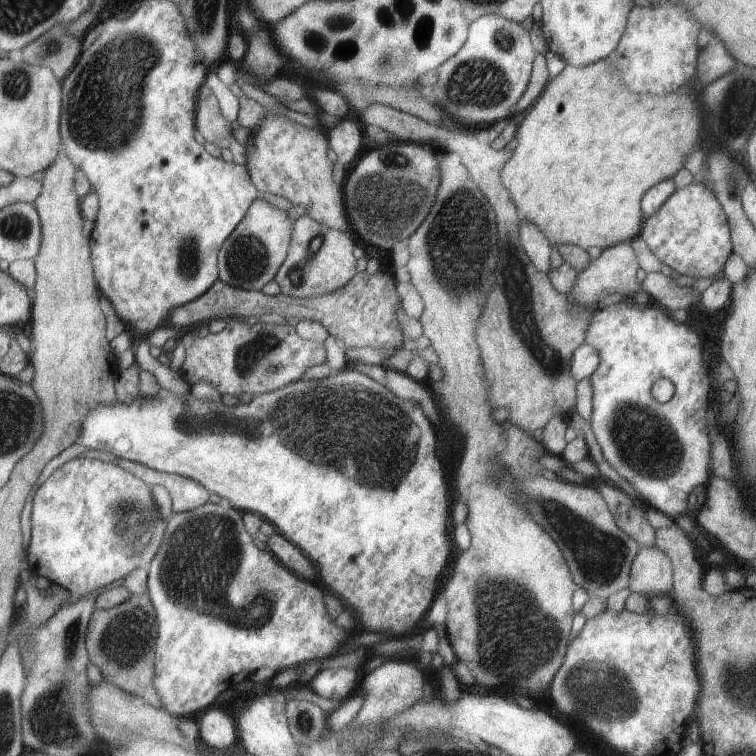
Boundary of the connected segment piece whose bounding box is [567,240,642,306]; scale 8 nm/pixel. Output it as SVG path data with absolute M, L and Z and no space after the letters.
M628 240L615 244L605 248L598 258L592 260L583 271L578 273L578 280L567 296L572 296L582 306L592 306L598 304L602 298L606 298L608 294L621 294L623 298L631 294L635 295L642 290L642 283L638 282L636 276L638 268L639 262L632 248L632 242Z

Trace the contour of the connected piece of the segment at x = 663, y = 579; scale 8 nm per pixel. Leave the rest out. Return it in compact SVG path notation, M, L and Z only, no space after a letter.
M652 544L648 548L641 547L630 570L631 592L644 596L669 596L674 598L674 570L668 554Z

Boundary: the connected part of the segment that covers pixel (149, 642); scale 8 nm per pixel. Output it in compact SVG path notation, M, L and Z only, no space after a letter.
M146 591L140 596L133 594L118 606L106 610L95 609L88 622L85 641L89 661L100 668L106 682L146 700L154 708L162 708L162 698L158 698L153 681L156 634L158 625Z

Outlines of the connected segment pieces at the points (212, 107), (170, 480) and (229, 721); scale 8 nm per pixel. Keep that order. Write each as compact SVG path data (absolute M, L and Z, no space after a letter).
M206 86L200 88L197 94L196 130L206 141L218 148L228 148L234 137L230 122L224 118L214 92Z
M117 457L114 462L146 482L148 486L160 484L168 490L172 499L172 512L186 512L194 510L208 502L211 492L195 480L184 476L162 473L148 468L148 466Z
M210 708L210 710L206 710L200 716L199 726L200 742L209 748L226 750L234 748L234 744L239 744L237 724L226 709Z

